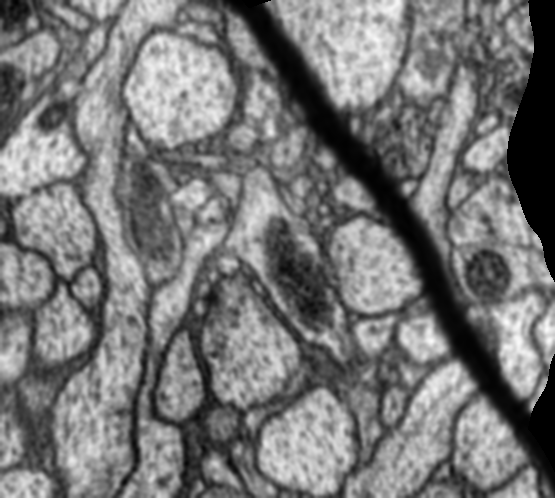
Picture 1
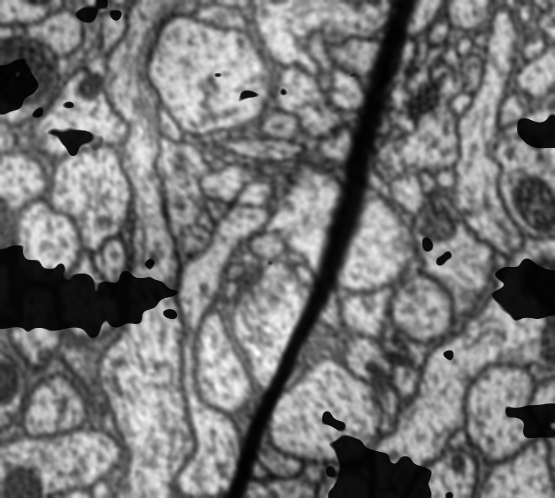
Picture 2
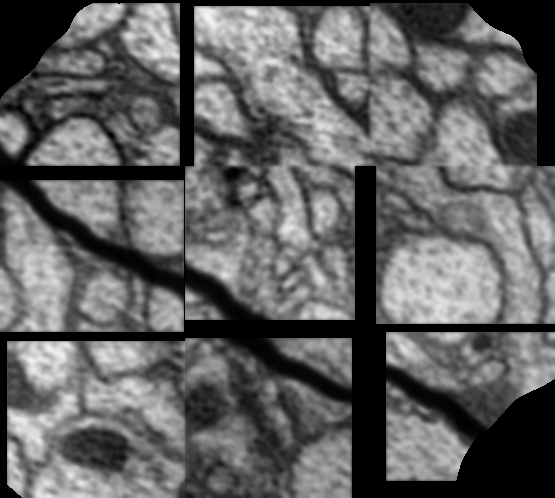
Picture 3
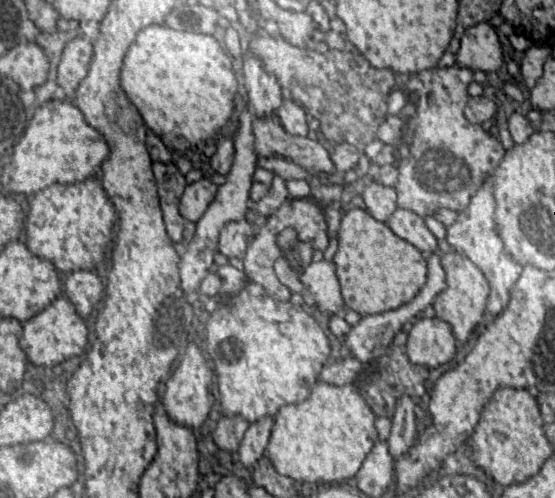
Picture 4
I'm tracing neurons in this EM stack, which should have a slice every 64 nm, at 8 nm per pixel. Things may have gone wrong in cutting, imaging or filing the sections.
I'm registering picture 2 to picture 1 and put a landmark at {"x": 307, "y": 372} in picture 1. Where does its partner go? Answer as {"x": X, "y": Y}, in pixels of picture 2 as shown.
{"x": 310, "y": 346}

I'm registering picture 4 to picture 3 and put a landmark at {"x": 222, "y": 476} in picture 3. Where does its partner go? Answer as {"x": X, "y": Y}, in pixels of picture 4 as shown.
{"x": 473, "y": 111}

